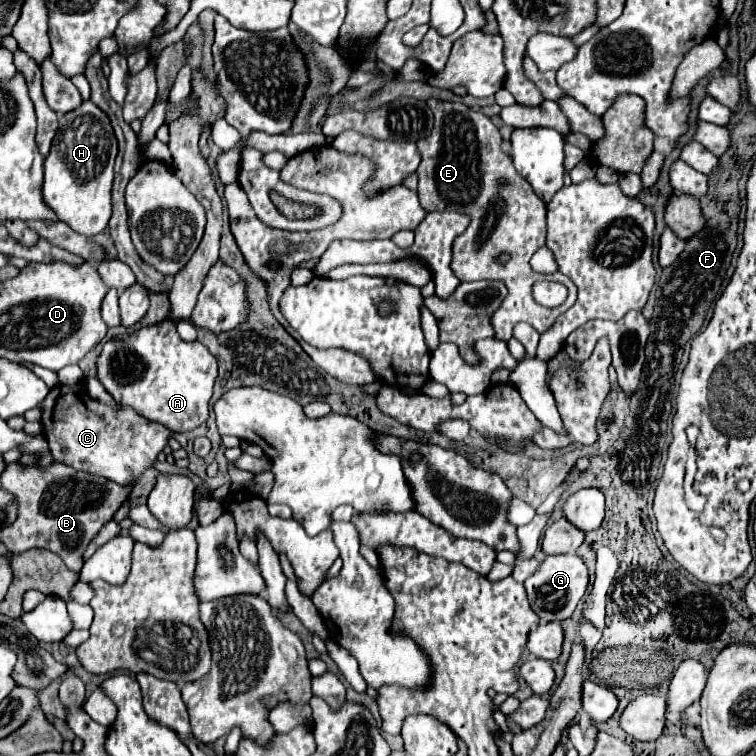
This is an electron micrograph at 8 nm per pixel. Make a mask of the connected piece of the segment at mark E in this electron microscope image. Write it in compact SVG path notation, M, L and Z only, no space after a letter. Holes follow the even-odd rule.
M428 99L428 105L434 113L434 129L428 137L417 141L418 149L422 153L422 163L418 167L418 199L424 211L460 211L468 213L472 217L472 225L454 239L452 245L452 271L460 281L500 280L508 288L508 297L504 305L492 315L492 327L496 329L496 337L500 341L508 341L512 337L512 329L516 323L524 321L530 323L538 333L544 333L552 327L558 315L562 315L566 309L570 309L576 301L576 285L566 275L548 275L548 281L556 281L568 287L568 299L556 307L548 309L534 301L532 297L532 285L540 279L546 279L546 275L536 273L530 267L530 257L538 247L546 241L546 205L532 193L532 187L512 165L512 157L502 151L502 137L498 127L480 111L474 111L462 103L448 103L448 101L436 101ZM500 181L506 181L506 187L500 187ZM498 253L510 253L510 261L506 265L500 265L494 261Z

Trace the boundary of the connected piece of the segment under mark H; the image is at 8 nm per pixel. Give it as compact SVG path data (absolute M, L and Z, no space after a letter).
M86 101L72 113L60 117L60 129L54 137L50 155L44 161L44 201L54 209L60 221L68 223L80 235L94 237L108 227L112 215L116 153L118 145L112 125L92 101Z

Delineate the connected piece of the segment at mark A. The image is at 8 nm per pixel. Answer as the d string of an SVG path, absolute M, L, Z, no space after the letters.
M170 321L144 327L120 339L110 339L98 357L98 379L102 381L106 391L118 403L132 405L140 415L148 417L150 421L160 421L174 433L192 431L208 419L208 401L212 397L212 387L216 383L216 377L218 377L218 367L212 353L200 341L194 343L182 341L178 337L176 325L172 325Z

